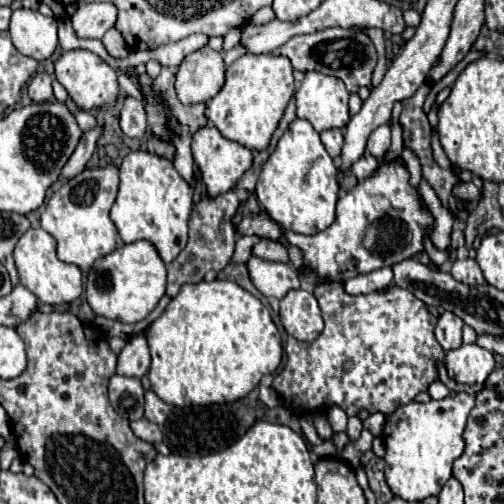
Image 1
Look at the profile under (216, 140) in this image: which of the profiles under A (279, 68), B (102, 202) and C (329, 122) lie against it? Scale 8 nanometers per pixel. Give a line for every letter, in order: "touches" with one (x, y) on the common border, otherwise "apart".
A: touches (232, 140)
B: apart
C: apart

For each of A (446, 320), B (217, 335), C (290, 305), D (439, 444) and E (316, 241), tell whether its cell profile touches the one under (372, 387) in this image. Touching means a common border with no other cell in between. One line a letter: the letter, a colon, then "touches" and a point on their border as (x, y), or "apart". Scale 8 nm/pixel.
A: touches (436, 338)
B: touches (283, 357)
C: touches (322, 321)
D: touches (399, 407)
E: touches (331, 280)

